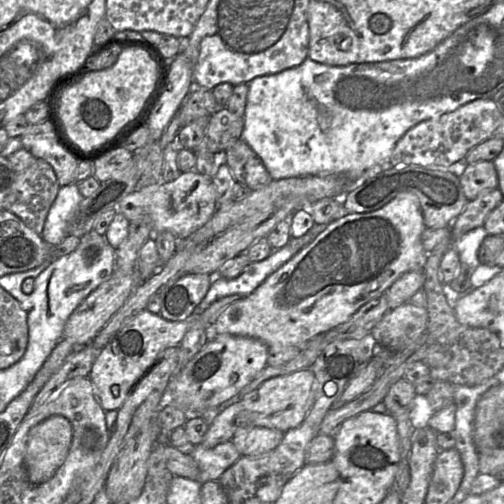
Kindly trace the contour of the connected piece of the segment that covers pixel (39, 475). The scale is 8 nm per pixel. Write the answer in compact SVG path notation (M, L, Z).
M53 415L30 430L24 462L32 483L42 484L53 477L68 455L72 437L70 421L60 415Z

